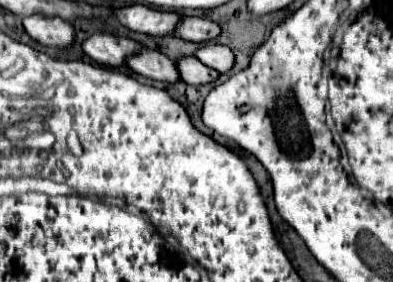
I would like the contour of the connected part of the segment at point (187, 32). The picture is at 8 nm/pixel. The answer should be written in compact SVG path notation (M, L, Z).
M181 18L175 26L173 36L183 38L187 42L211 42L219 36L219 26L207 18Z

